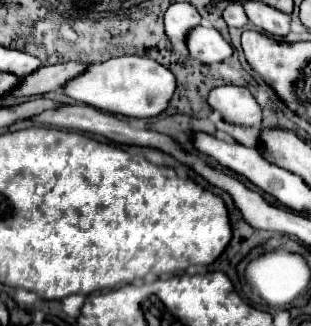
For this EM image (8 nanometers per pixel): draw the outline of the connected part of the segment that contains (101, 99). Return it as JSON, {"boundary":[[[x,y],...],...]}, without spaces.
{"boundary":[[[121,56],[89,66],[85,72],[71,78],[61,92],[75,102],[99,108],[103,112],[123,114],[129,118],[151,118],[167,108],[175,92],[175,76],[151,58]]]}

